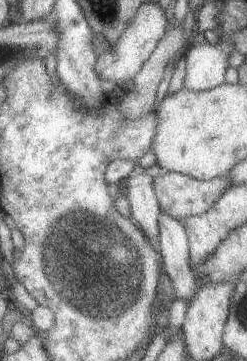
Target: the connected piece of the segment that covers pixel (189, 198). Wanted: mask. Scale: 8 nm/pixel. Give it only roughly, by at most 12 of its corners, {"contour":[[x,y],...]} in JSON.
{"contour":[[164,171],[153,181],[160,210],[181,221],[206,213],[229,175],[197,180]]}

